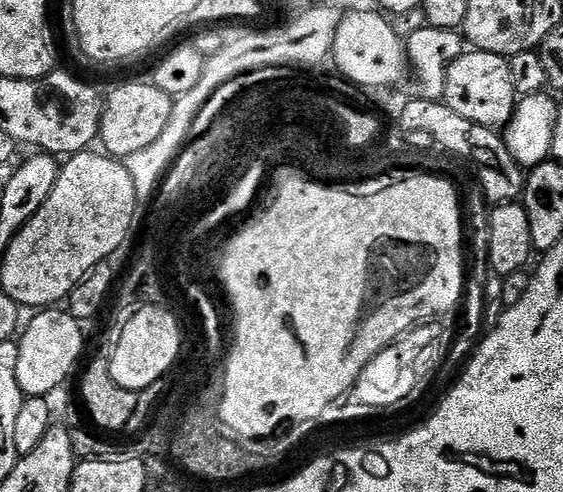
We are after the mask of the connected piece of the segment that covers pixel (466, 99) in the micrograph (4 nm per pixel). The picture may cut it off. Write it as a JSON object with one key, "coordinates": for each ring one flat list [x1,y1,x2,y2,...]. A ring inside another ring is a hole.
{"coordinates":[[465,50,460,60,452,64,452,69,448,72,443,102,467,121,493,129,507,127,518,102,511,62,498,53]]}

